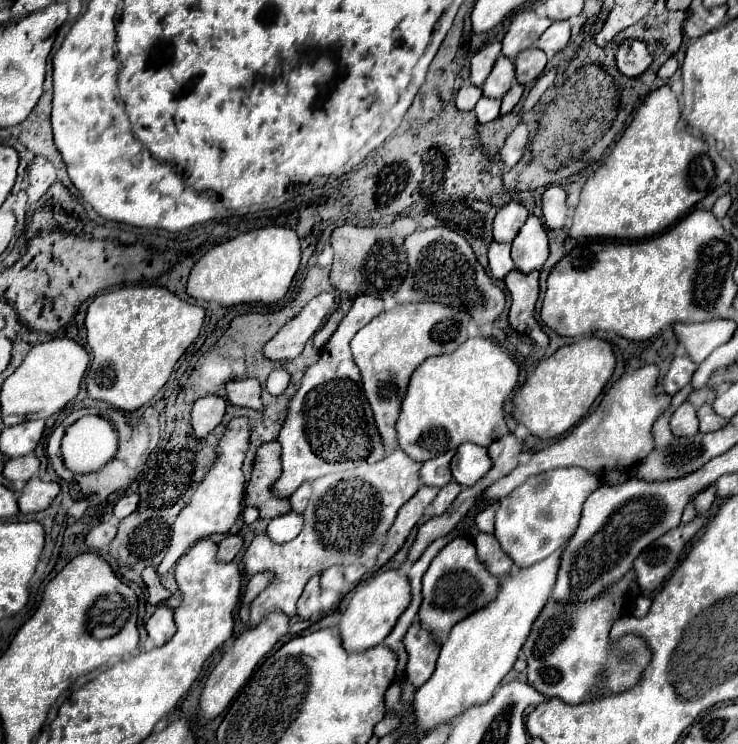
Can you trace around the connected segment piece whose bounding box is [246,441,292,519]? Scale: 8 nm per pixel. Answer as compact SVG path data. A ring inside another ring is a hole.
M278 441L264 443L258 449L252 469L252 479L246 487L246 505L256 507L260 511L260 517L274 519L292 509L288 499L280 499L270 491L272 485L278 481L280 473L282 473L280 443Z

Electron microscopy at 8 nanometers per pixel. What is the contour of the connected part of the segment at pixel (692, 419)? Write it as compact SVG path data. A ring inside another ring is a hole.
M682 403L670 417L670 429L674 435L696 435L698 433L696 407L690 403Z

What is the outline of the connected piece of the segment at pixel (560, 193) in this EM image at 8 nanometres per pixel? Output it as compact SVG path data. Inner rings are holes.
M552 185L550 189L546 189L542 197L542 211L544 211L544 223L550 229L562 229L568 215L566 191L558 185Z

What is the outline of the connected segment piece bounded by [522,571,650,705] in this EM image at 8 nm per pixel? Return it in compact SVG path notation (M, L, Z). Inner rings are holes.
M628 571L628 575L588 603L560 603L550 599L534 621L528 641L522 647L528 663L528 685L536 687L546 697L558 697L572 705L586 701L598 685L602 685L602 693L616 693L624 691L624 687L632 687L640 671L644 671L650 651L642 639L628 637L612 643L608 637L614 621L624 615L620 611L626 611L626 605L630 605L628 587L632 581L636 581L636 573ZM602 671L604 681L600 681Z

